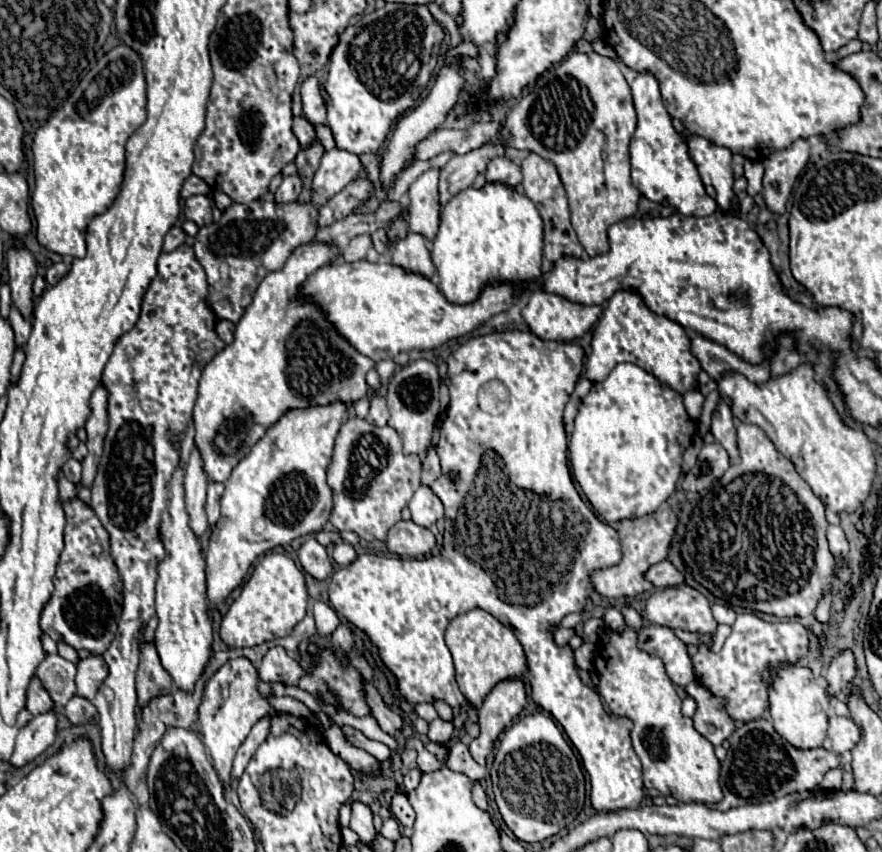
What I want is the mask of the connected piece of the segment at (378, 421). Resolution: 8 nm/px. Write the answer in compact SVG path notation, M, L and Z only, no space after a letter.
M374 395L370 401L370 413L368 419L376 425L376 427L384 427L388 421L388 407L386 407L386 399L382 395Z

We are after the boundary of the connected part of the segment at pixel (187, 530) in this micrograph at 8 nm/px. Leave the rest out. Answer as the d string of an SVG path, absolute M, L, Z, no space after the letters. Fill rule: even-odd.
M178 465L168 483L166 511L158 527L160 541L166 549L164 559L158 563L156 581L156 615L160 619L154 643L162 661L162 667L174 679L174 685L192 691L196 679L202 675L212 653L212 625L206 615L206 577L204 577L204 549L200 537L190 527L190 517L184 503L184 477L186 469Z

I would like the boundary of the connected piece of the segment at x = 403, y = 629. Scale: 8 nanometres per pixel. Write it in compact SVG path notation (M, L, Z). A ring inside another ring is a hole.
M522 331L490 333L462 343L458 351L448 357L450 405L436 445L442 475L432 485L448 519L442 551L422 559L364 553L332 575L328 593L336 613L362 629L378 647L382 661L398 679L400 693L410 703L442 699L450 707L464 707L468 720L472 717L476 723L478 710L466 704L466 697L460 693L454 679L444 629L452 617L474 607L486 609L506 627L514 627L512 631L526 651L532 699L544 711L552 713L580 753L582 765L590 775L592 807L602 813L638 809L644 799L644 783L642 763L630 741L628 719L604 711L600 695L580 681L570 647L558 649L552 637L552 627L558 625L562 617L584 609L594 589L588 575L594 569L616 565L622 557L618 533L608 523L600 521L580 499L568 469L568 437L562 411L580 377L582 359L584 349L576 343L542 341ZM450 473L456 477L452 479Z

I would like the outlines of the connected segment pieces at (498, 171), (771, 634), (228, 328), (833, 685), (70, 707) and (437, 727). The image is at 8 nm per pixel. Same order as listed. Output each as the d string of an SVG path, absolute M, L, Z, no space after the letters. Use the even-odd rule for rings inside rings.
M506 155L494 157L486 167L486 181L500 181L516 187L522 181L522 169L520 165L510 161Z
M752 613L736 617L732 633L724 641L722 653L710 653L692 657L698 683L706 685L714 695L728 699L730 715L736 721L758 719L768 707L766 693L766 669L782 663L798 663L808 655L808 631L800 623L766 623ZM736 625L736 633L734 633Z
M218 321L216 323L216 333L218 333L218 337L228 345L234 337L232 337L232 333L234 333L234 323L232 321Z
M852 649L840 651L834 661L828 665L826 681L828 681L828 695L838 695L846 689L846 685L856 677L856 659Z
M74 695L68 705L66 705L66 717L70 719L70 723L78 725L78 723L84 723L84 721L90 721L94 719L98 713L96 713L96 707L86 699L86 697L80 697L80 695Z
M434 719L430 723L430 731L428 731L428 739L434 741L434 743L446 743L450 741L454 733L454 723L452 721L444 721L444 719Z

